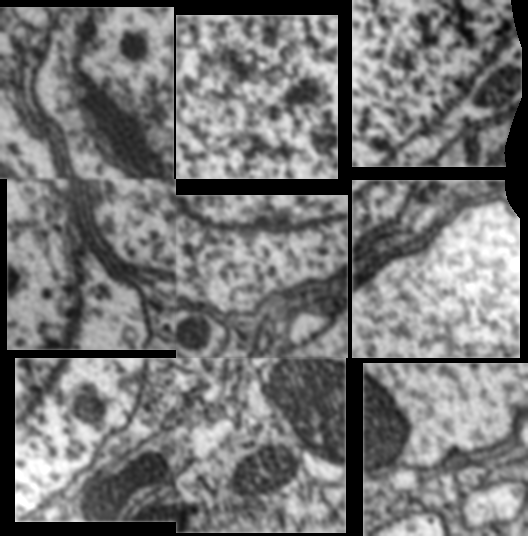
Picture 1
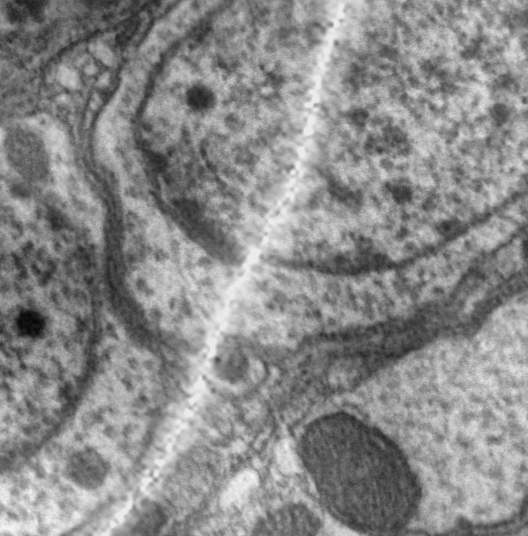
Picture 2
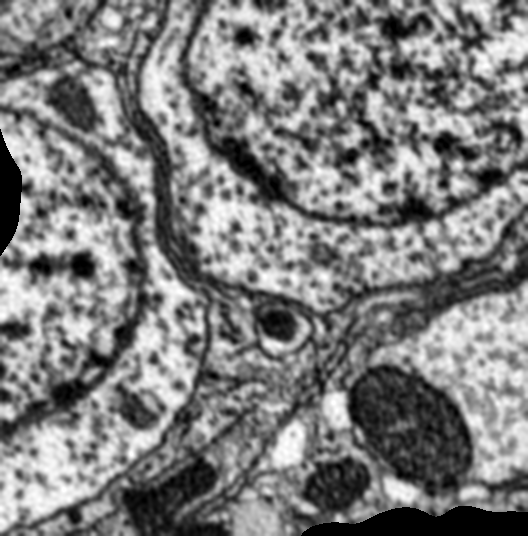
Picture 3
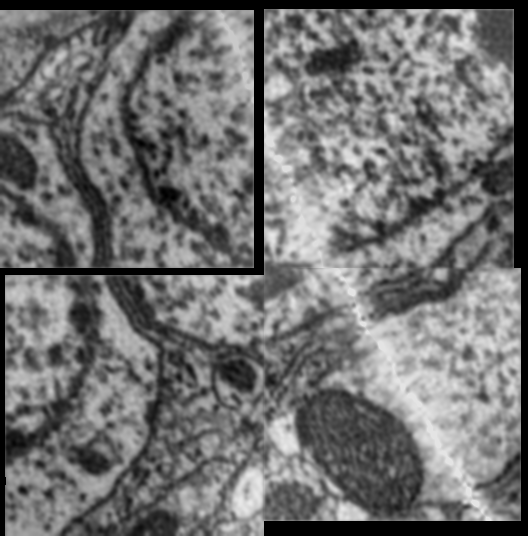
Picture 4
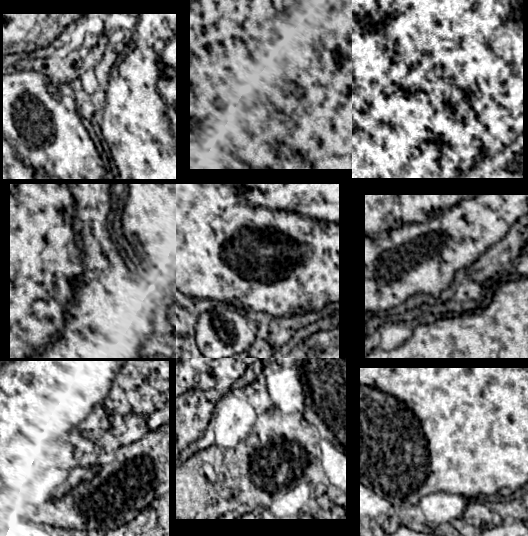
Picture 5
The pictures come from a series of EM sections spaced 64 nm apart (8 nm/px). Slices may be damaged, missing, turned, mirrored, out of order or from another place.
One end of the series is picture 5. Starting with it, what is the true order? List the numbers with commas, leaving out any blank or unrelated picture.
5, 4, 3, 2, 1

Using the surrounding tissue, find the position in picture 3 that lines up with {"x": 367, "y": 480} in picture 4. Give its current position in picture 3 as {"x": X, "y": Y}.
{"x": 420, "y": 458}

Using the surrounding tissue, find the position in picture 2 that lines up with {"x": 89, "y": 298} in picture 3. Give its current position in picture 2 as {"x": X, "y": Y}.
{"x": 36, "y": 356}

